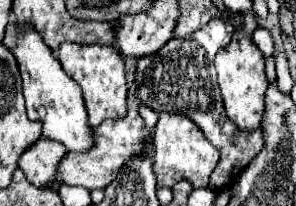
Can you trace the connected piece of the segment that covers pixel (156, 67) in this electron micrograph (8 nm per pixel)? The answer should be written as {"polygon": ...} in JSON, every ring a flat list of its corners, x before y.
{"polygon":[[211,18,197,32,185,38,173,38,161,50,149,56,137,58,135,86,137,86,137,98,141,100,141,104,153,108,153,112,157,114,167,112,167,114,187,116,201,128,205,138,209,138,215,144,215,148,219,148,221,160,211,174,211,184,209,184,211,190,223,190,231,186,263,146,261,130,237,132,235,124,225,116,225,110,223,110,223,100,219,94,213,60,217,50,229,44,233,32,235,30,231,24,223,22,221,18]]}

